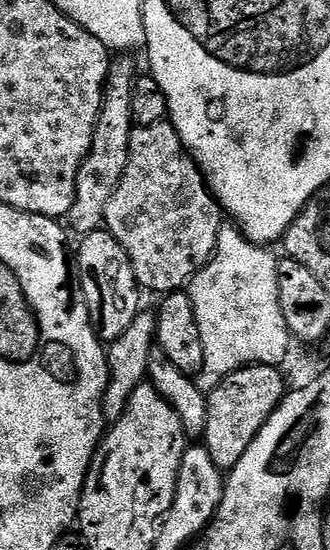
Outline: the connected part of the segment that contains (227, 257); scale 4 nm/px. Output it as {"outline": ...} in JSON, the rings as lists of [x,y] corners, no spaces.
{"outline":[[[224,224],[219,229],[215,254],[207,267],[197,272],[189,283],[193,312],[197,312],[197,328],[201,328],[201,344],[205,344],[205,364],[197,375],[199,386],[205,392],[213,391],[221,380],[246,366],[282,367],[286,352],[293,346],[285,316],[281,312],[281,300],[277,292],[277,268],[279,258],[271,255],[266,246],[249,241],[234,224]]]}

